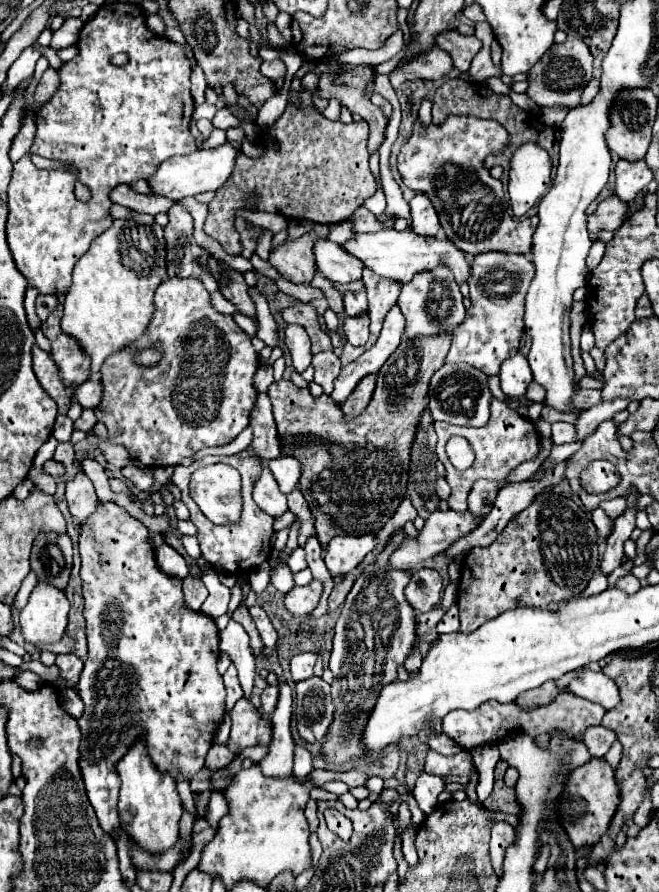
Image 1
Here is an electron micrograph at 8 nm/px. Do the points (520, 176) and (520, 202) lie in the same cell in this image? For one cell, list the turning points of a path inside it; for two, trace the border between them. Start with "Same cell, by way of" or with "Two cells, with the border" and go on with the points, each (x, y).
Same cell, by way of (523, 189)

